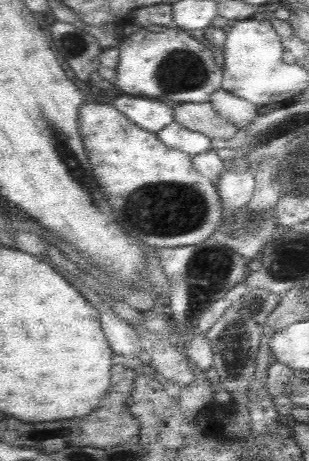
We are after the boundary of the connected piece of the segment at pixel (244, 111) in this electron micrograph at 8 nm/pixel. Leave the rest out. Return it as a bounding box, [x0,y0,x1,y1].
[209,87,262,129]

